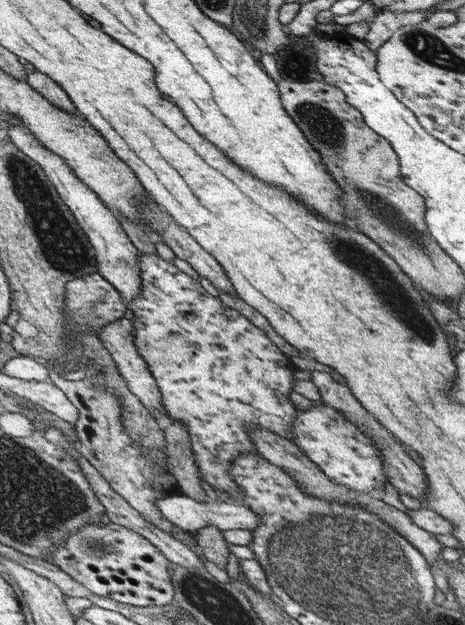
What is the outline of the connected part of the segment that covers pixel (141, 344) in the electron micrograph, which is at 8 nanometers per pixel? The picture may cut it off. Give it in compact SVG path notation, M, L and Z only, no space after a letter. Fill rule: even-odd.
M138 252L138 265L142 280L140 291L127 304L135 316L132 321L133 346L151 378L155 379L164 416L186 426L198 478L204 479L213 490L217 488L225 492L229 496L227 502L240 504L242 496L229 475L231 461L237 453L260 455L248 438L253 427L269 429L284 439L292 439L292 420L297 408L288 396L294 392L291 383L297 379L291 376L297 368L249 320L206 293L197 281L161 259L157 253L139 255Z

